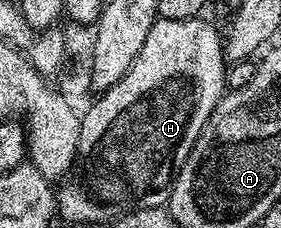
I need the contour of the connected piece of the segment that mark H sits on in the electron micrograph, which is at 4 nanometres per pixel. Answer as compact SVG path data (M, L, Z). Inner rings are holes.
M157 17L155 24L150 28L150 36L146 36L146 44L142 44L142 52L130 64L126 76L118 80L110 89L103 91L100 98L88 111L83 111L80 119L80 149L78 151L78 162L80 166L80 178L84 181L84 190L96 202L101 202L104 206L113 206L116 212L127 212L129 210L141 210L142 208L154 208L164 206L168 201L168 195L172 193L172 186L176 183L176 174L186 164L206 120L214 112L216 105L226 93L226 59L224 56L225 39L219 34L210 23L207 17L191 18L190 20L166 20Z

